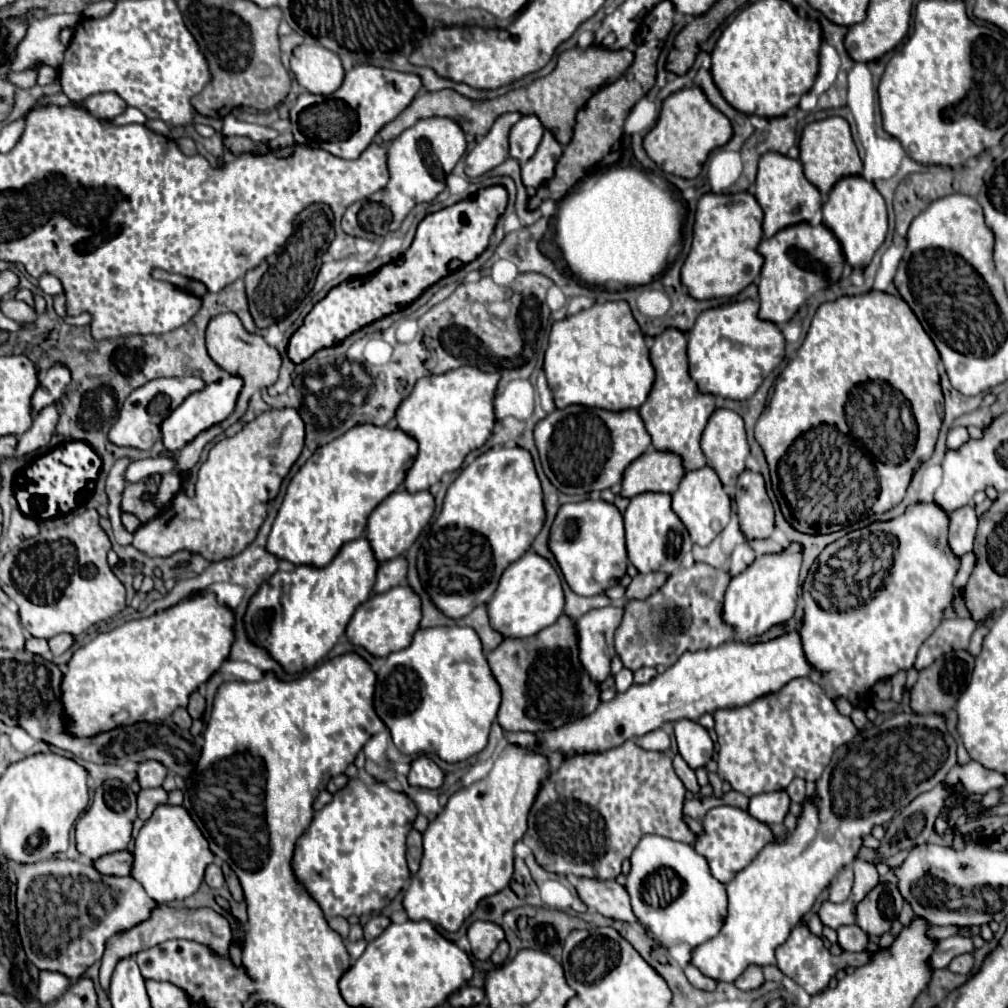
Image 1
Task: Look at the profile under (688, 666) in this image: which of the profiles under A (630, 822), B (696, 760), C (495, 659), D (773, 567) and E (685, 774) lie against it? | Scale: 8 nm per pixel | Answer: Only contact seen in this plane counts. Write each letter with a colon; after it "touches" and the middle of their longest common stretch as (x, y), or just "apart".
A: touches (599, 751)
B: touches (685, 719)
C: touches (572, 721)
D: touches (741, 640)
E: apart

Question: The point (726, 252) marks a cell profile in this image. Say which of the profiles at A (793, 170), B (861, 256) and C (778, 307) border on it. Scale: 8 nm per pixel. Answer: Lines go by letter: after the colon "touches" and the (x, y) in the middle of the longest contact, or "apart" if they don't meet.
A: touches (762, 211)
B: apart
C: touches (762, 258)

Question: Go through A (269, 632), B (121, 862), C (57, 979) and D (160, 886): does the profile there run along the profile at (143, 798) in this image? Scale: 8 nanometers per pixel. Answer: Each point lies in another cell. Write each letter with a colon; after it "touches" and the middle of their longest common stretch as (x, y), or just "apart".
A: apart
B: apart
C: apart
D: touches (154, 811)

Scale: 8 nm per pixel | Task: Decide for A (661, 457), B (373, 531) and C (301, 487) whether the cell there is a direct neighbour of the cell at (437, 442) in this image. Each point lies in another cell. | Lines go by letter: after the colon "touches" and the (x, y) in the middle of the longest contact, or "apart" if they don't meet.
A: apart
B: touches (414, 492)
C: touches (416, 453)

